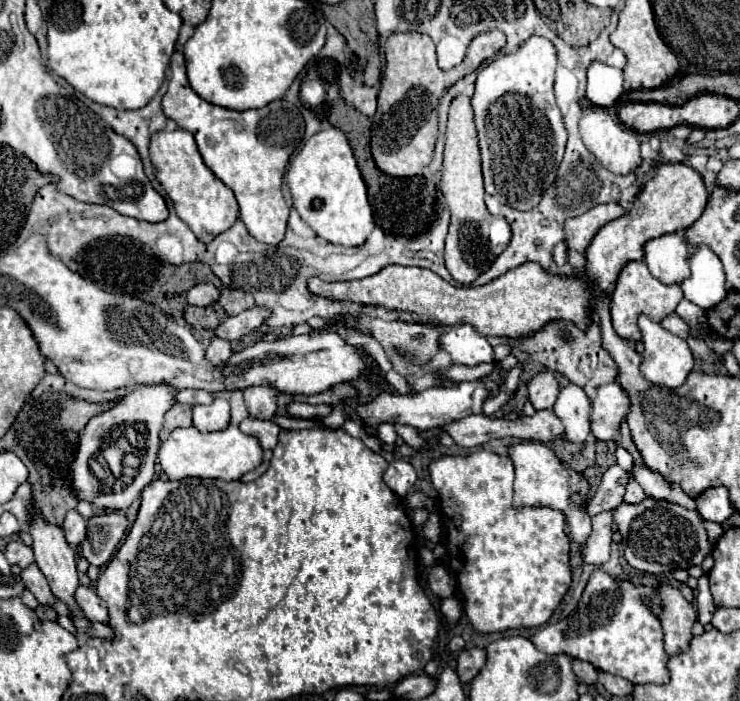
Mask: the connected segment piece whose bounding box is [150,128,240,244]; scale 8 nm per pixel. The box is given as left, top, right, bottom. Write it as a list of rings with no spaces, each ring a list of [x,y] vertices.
[[[176,128],[172,132],[160,130],[158,134],[154,134],[154,138],[150,138],[150,158],[154,162],[154,168],[158,170],[162,188],[176,208],[178,218],[188,224],[188,228],[202,244],[208,244],[214,236],[234,226],[240,216],[238,202],[232,190],[206,168],[192,132],[182,128]]]

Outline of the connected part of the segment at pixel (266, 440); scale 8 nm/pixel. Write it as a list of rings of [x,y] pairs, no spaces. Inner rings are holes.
[[[246,418],[242,424],[240,424],[240,430],[246,432],[246,434],[254,434],[262,448],[274,448],[278,444],[278,436],[280,432],[284,432],[284,428],[280,428],[276,422],[272,420],[256,420],[256,418]]]

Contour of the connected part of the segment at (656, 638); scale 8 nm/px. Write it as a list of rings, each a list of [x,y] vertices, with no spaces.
[[[594,570],[582,598],[572,614],[564,620],[546,624],[530,638],[538,650],[556,656],[560,652],[570,658],[590,662],[596,670],[626,678],[632,684],[666,684],[670,682],[668,654],[664,652],[664,632],[658,614],[650,608],[656,588],[618,580],[604,570]]]

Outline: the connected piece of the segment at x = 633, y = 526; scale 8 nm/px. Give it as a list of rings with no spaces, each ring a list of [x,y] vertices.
[[[644,498],[638,504],[620,502],[614,510],[614,522],[618,524],[618,532],[622,534],[624,558],[632,568],[650,574],[674,572],[678,568],[692,568],[704,562],[706,556],[712,554],[714,544],[708,538],[704,528],[704,520],[696,510],[682,508],[672,502]]]

